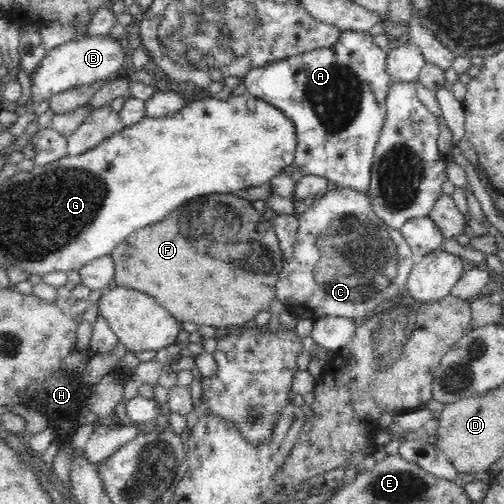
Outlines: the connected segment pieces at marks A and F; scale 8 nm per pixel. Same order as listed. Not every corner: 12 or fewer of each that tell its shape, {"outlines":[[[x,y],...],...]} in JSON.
{"outlines":[[[370,33],[254,68],[295,164],[370,198],[392,84]],[[188,200],[110,255],[180,323],[249,326],[278,297],[273,223]]]}

